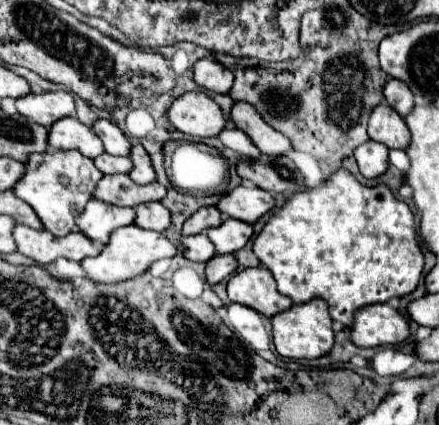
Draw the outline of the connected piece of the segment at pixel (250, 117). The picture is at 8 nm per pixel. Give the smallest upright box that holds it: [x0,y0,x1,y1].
[230,102,292,156]

